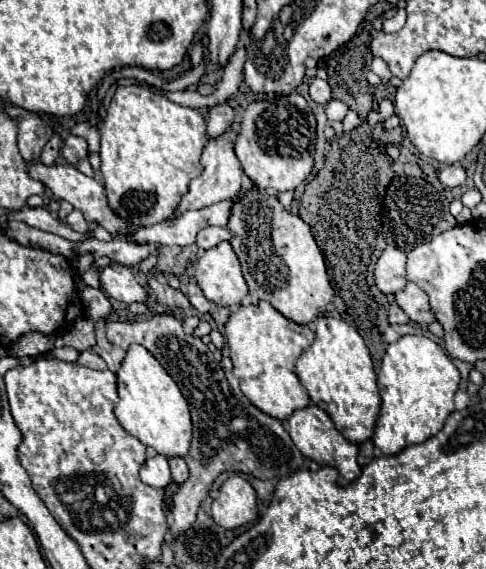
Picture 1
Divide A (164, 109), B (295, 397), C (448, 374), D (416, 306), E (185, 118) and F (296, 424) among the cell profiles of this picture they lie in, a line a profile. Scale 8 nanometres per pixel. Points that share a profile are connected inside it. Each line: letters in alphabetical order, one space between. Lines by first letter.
A E
B
C
D
F

